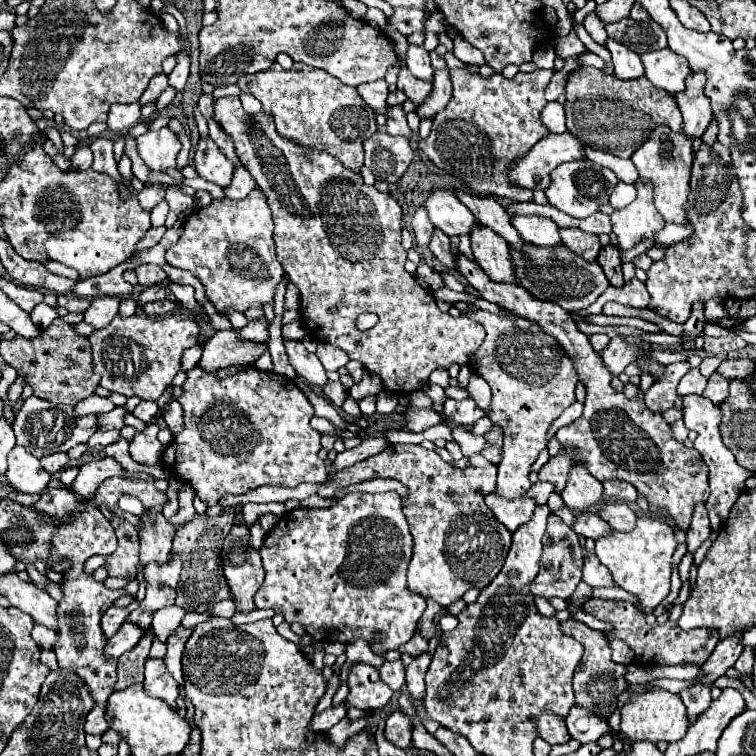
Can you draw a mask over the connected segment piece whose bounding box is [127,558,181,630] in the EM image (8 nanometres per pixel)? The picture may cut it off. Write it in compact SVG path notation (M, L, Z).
M173 558L167 564L147 564L145 568L145 580L147 580L147 594L145 600L139 604L137 610L133 610L127 620L137 624L139 628L147 630L151 624L151 618L157 610L165 606L175 604L175 588L181 574L181 560Z

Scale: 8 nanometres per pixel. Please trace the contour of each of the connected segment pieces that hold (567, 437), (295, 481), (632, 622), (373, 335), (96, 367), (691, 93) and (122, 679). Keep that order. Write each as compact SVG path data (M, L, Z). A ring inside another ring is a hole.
M465 256L457 260L457 270L479 292L481 298L511 310L515 316L527 318L539 324L545 332L549 332L549 336L553 336L567 352L579 374L579 380L587 388L583 416L557 430L555 436L561 444L561 450L557 456L549 458L549 462L539 470L537 478L541 482L551 482L555 486L555 494L561 494L565 490L565 482L569 478L571 468L581 464L599 482L625 480L633 484L637 492L647 498L651 506L665 508L673 516L677 528L687 530L691 524L693 508L709 498L709 480L707 480L709 468L701 458L701 454L677 442L671 434L669 424L661 418L661 414L651 412L645 406L643 398L625 398L623 392L615 392L611 388L609 370L601 364L599 354L593 352L589 338L583 332L579 332L569 312L565 312L553 302L533 298L533 294L529 294L521 286L497 284L489 280L485 272L479 268L479 264L467 260Z
M195 366L187 372L183 390L183 396L179 398L179 404L183 406L183 430L177 432L171 444L163 450L161 464L175 478L191 484L207 506L215 506L223 496L245 494L247 490L255 490L265 484L295 488L301 482L327 480L325 462L317 456L321 450L321 434L309 424L313 408L293 380L255 368L247 368L219 380L215 374L207 374ZM263 464L275 464L275 468L265 470Z
M589 598L583 604L583 610L593 614L595 618L609 622L611 630L605 634L607 638L619 638L623 642L627 642L627 646L635 652L635 664L641 666L653 666L653 664L681 664L681 662L695 662L695 664L703 664L709 658L709 652L713 652L715 644L719 642L717 632L709 630L709 628L695 628L695 630L681 630L677 628L677 624L667 622L663 626L649 626L643 618L641 612L637 612L637 608L631 602L617 602L617 600L601 600L601 598Z
M237 96L215 100L215 120L227 134L231 134L239 160L267 196L275 222L273 240L277 260L301 292L299 310L311 338L319 342L325 340L345 350L351 360L361 362L365 370L381 376L385 390L399 396L421 390L427 384L429 374L437 368L447 370L451 364L463 366L469 362L471 354L475 354L483 344L485 330L479 322L465 314L453 318L447 312L441 312L433 294L421 288L415 276L405 272L403 264L407 252L401 246L403 212L391 194L381 194L377 188L365 186L361 174L343 168L343 164L329 156L329 152L311 152L277 136L269 112L249 116L243 112ZM331 308L337 312L331 314ZM363 312L373 312L379 316L379 322L369 330L359 330L355 324L357 316Z
M135 314L131 318L115 316L113 322L89 336L93 350L93 372L101 376L101 386L123 396L139 396L141 400L157 400L181 370L183 350L191 348L199 338L197 322L187 314L169 318L149 318Z
M701 72L689 74L685 92L679 92L675 96L679 110L683 114L683 134L691 138L699 138L707 130L713 118L709 98L703 94L703 86L705 86L705 76L701 76Z
M145 632L141 642L133 650L125 652L119 658L119 664L117 664L117 688L127 688L129 684L137 684L137 682L143 680L143 664L147 660L151 642L153 642L153 634Z

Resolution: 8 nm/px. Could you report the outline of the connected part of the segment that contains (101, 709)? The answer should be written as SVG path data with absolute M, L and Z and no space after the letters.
M95 704L93 710L87 714L85 732L95 734L95 736L103 736L107 728L109 728L109 724L105 724L105 704Z

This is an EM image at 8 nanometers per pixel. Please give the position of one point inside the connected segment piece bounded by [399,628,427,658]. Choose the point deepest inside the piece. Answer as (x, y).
(417, 645)

